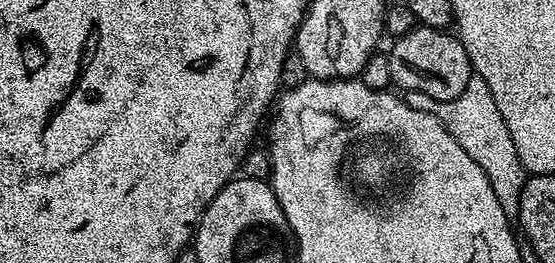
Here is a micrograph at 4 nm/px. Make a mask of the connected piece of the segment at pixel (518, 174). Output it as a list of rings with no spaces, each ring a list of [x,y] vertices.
[[[472,74],[465,93],[461,93],[461,97],[456,99],[439,103],[433,97],[416,91],[403,91],[401,98],[413,109],[433,113],[440,119],[445,125],[445,129],[449,129],[453,141],[457,141],[457,145],[461,145],[461,149],[465,149],[465,153],[469,153],[469,157],[473,157],[473,161],[477,161],[477,165],[481,165],[481,169],[485,169],[485,177],[489,177],[489,185],[493,185],[493,193],[497,193],[497,201],[501,201],[501,209],[505,209],[508,217],[518,216],[525,172],[521,165],[521,157],[517,157],[513,137],[509,137],[509,128],[505,125],[505,117],[501,117],[501,109],[497,109],[497,101],[493,101],[493,93],[489,93],[489,85],[485,85],[485,81],[479,75]]]

